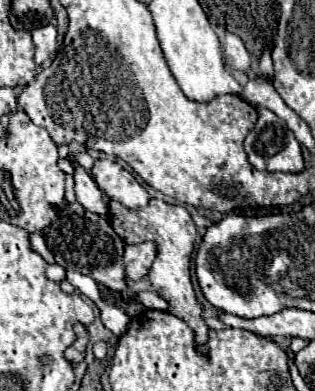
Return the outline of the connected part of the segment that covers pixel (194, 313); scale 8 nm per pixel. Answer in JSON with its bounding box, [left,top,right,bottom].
[109,199,209,353]

